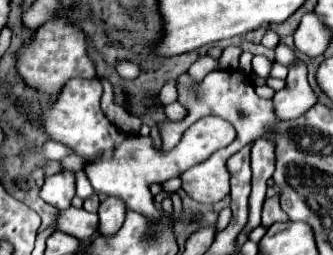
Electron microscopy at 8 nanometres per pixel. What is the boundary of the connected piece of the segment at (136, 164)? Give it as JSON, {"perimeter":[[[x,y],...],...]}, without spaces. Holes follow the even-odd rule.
{"perimeter":[[[70,79],[54,105],[44,111],[44,129],[54,141],[72,147],[76,155],[94,159],[86,167],[86,175],[96,193],[122,197],[130,211],[142,213],[150,219],[164,215],[154,207],[154,197],[148,189],[150,183],[162,183],[166,179],[178,177],[182,171],[206,161],[214,151],[226,147],[234,139],[234,127],[228,121],[220,117],[204,117],[184,131],[180,143],[170,153],[164,153],[160,149],[154,149],[150,137],[118,131],[116,125],[104,117],[100,109],[100,97],[102,85],[98,79]],[[98,155],[102,157],[98,159]]]}

